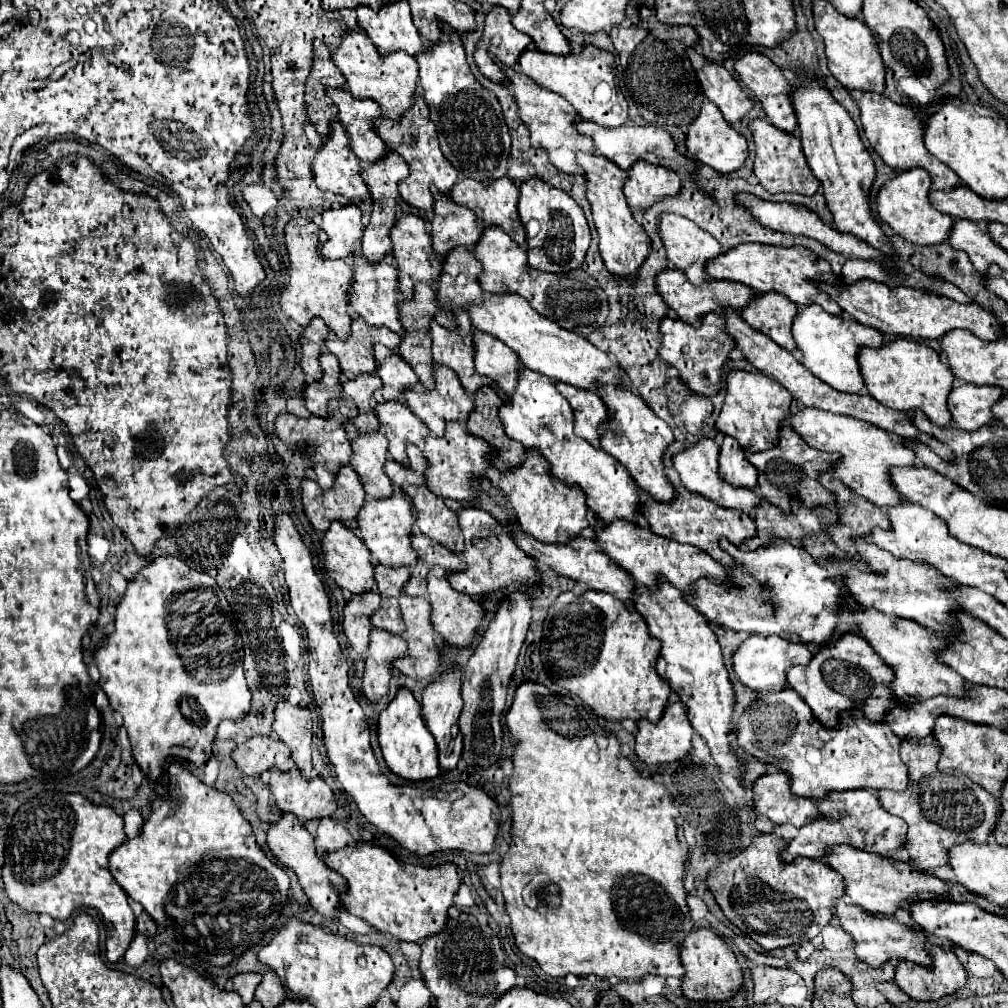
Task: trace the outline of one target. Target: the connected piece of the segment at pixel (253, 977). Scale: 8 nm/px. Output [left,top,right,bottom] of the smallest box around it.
[231,974,261,1004]

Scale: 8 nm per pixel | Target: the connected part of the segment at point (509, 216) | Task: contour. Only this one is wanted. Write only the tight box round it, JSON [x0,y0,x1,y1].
[451,176,525,246]

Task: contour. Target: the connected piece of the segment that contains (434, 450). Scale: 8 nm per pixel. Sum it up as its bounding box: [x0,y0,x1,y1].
[423,422,495,500]

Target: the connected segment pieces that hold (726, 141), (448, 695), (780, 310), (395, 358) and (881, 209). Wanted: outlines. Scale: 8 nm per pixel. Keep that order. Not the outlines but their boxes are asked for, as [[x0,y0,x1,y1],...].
[[687,102,749,174],[421,668,463,774],[741,292,799,352],[375,344,419,402],[877,168,953,246]]

